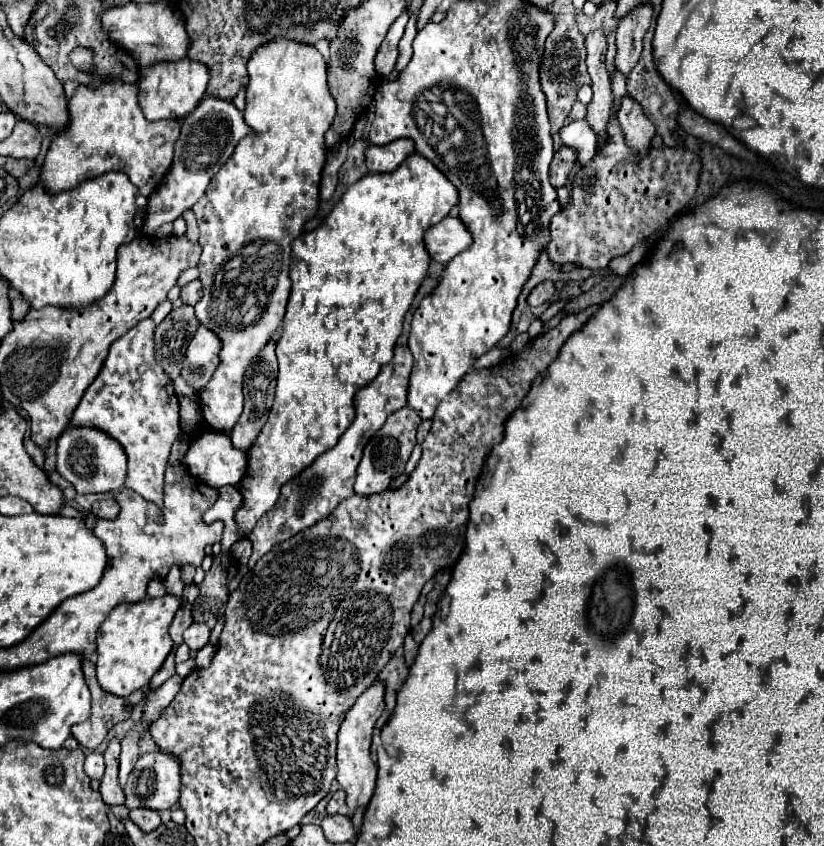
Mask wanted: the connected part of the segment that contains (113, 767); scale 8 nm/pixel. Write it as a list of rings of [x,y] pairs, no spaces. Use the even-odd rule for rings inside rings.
[[[112,739],[112,741],[108,743],[106,753],[104,753],[106,773],[104,773],[102,783],[100,783],[102,799],[104,799],[108,805],[120,805],[120,803],[124,803],[124,799],[126,799],[122,787],[118,785],[118,755],[120,755],[120,741],[118,741],[118,739]]]

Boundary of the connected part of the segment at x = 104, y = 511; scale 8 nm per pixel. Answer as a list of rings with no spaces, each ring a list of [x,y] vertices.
[[[102,499],[102,501],[96,501],[92,505],[92,513],[96,517],[106,517],[106,519],[112,519],[118,515],[118,503],[114,499]]]

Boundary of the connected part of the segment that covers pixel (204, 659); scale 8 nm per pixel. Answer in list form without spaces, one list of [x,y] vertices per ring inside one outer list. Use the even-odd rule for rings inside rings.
[[[206,645],[206,647],[202,647],[198,653],[196,653],[196,665],[200,667],[200,669],[206,669],[208,665],[210,665],[210,661],[212,661],[212,657],[214,657],[214,647],[212,645]]]

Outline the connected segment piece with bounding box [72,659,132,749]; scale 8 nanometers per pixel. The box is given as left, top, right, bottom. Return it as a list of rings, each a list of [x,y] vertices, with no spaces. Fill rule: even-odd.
[[[92,661],[82,663],[82,671],[86,677],[86,683],[92,691],[92,715],[88,721],[78,723],[72,727],[72,735],[78,739],[82,747],[96,749],[108,735],[108,731],[130,717],[132,705],[128,699],[106,693],[96,679],[96,665]]]

